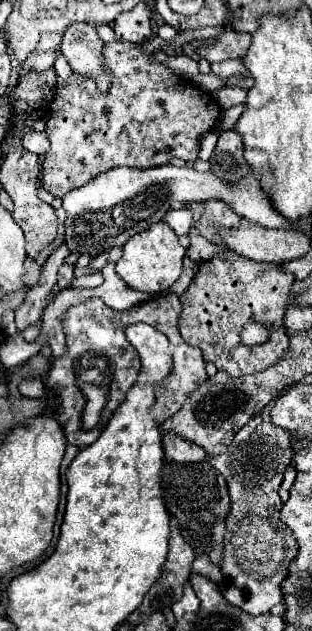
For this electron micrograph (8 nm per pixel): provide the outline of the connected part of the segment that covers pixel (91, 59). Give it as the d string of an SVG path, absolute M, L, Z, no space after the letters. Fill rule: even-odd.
M73 24L65 30L61 40L61 52L69 60L71 68L87 78L93 78L99 92L111 88L111 74L103 64L103 40L89 24Z

